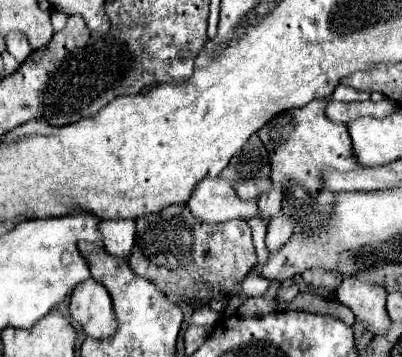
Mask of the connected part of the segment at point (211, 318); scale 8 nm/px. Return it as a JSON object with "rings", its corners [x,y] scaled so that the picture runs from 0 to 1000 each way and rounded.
{"rings":[[[512,857],[483,871],[470,905],[475,910],[510,910],[512,916],[530,916],[532,908],[545,902],[547,891],[550,880],[545,874]]]}

